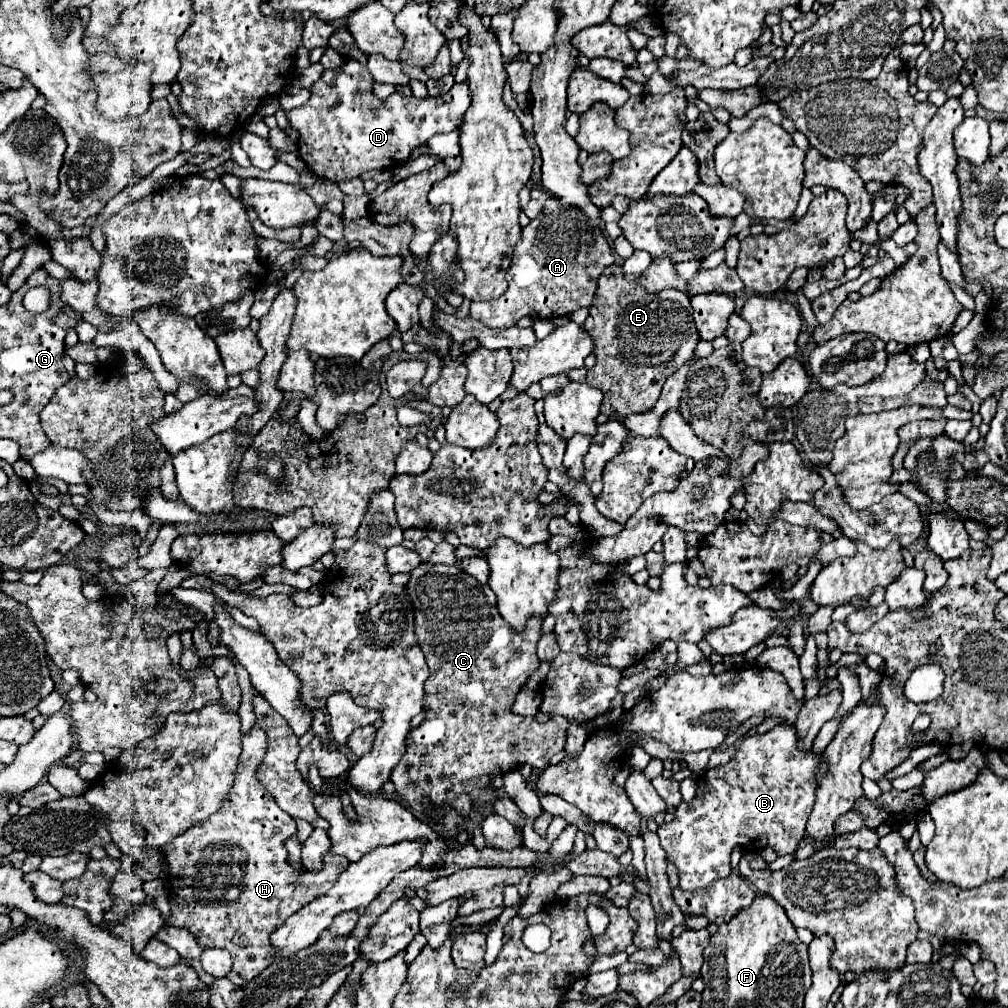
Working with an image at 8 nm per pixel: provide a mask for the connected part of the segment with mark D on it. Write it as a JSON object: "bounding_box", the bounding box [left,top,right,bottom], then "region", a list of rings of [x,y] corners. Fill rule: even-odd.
{"bounding_box":[287,59,471,183],"region":[[[353,59],[345,61],[343,69],[329,69],[321,75],[317,83],[311,87],[311,99],[299,107],[287,111],[287,119],[291,127],[299,133],[299,157],[305,161],[305,165],[321,179],[341,183],[353,177],[359,177],[371,169],[393,169],[409,159],[411,151],[419,145],[423,145],[429,137],[435,133],[451,133],[459,129],[463,113],[469,109],[471,103],[471,91],[467,83],[455,83],[449,93],[439,97],[403,97],[403,95],[391,95],[389,99],[381,101],[373,95],[373,79],[365,65],[355,63]]]}

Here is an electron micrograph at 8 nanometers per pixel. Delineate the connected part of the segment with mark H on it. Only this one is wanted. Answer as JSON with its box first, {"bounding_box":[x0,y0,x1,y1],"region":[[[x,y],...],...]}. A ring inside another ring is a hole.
{"bounding_box":[163,725,305,979],"region":[[[257,725],[243,737],[243,753],[235,769],[235,781],[225,801],[221,803],[221,809],[211,815],[211,819],[197,823],[195,831],[185,831],[183,835],[171,839],[167,847],[163,847],[163,857],[171,877],[167,879],[171,905],[167,925],[187,929],[197,937],[197,943],[201,947],[227,949],[233,959],[233,971],[241,979],[253,979],[273,963],[273,945],[269,941],[269,935],[275,931],[275,927],[283,925],[291,913],[299,909],[295,907],[295,897],[291,895],[291,879],[305,871],[304,868],[296,871],[293,869],[289,853],[285,849],[285,841],[297,831],[295,819],[279,809],[275,799],[271,799],[271,795],[267,795],[267,791],[263,791],[261,783],[255,779],[255,771],[263,759],[263,751],[267,751],[265,737],[267,735],[263,735],[263,729]]]}

